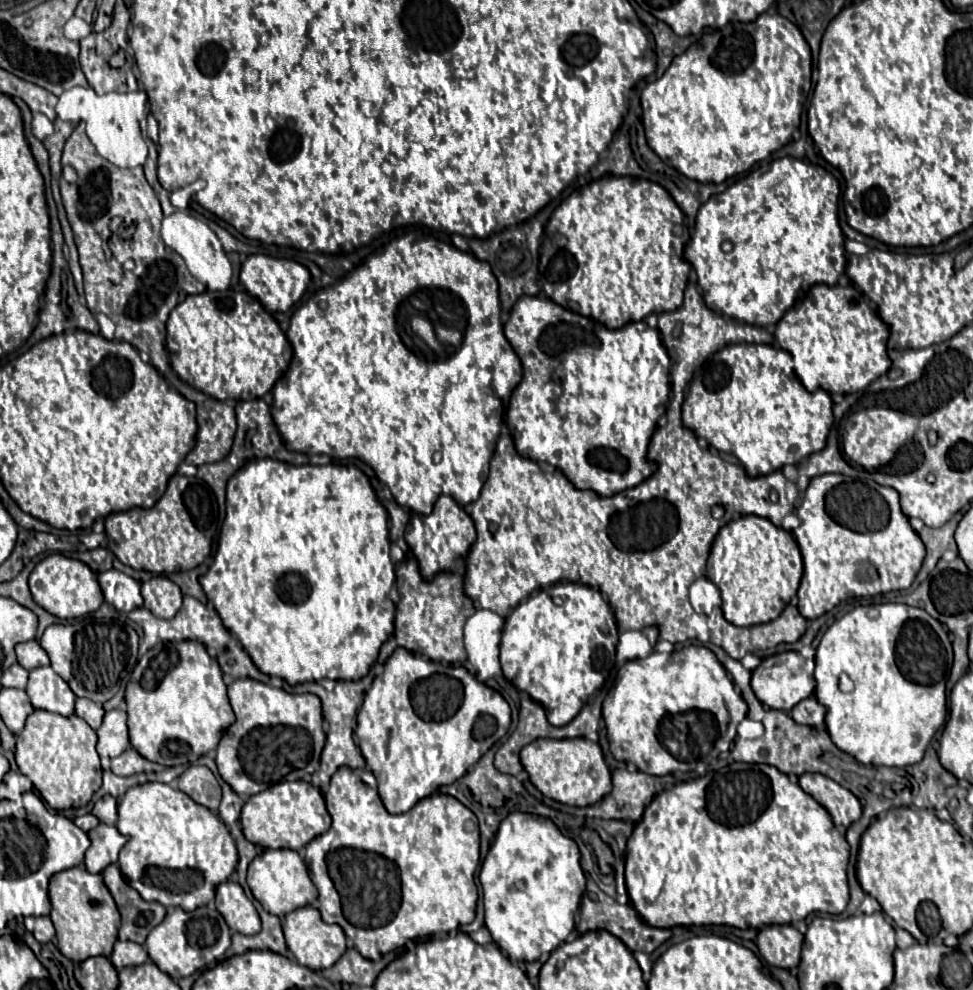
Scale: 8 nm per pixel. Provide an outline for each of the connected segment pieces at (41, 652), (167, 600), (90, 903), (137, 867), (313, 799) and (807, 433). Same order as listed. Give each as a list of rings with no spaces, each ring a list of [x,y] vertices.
[[[25,641],[25,643],[19,643],[15,647],[15,653],[17,653],[17,661],[27,669],[35,669],[35,667],[41,667],[41,665],[49,665],[49,655],[45,653],[45,649],[35,641]]]
[[[155,575],[141,585],[145,607],[155,617],[171,619],[181,609],[181,589],[165,575]]]
[[[81,865],[55,873],[49,883],[49,899],[53,905],[49,917],[57,931],[57,947],[67,959],[79,963],[87,957],[111,955],[113,943],[117,941],[117,929],[121,919],[102,874],[89,873]]]
[[[165,783],[131,787],[119,801],[117,829],[127,837],[119,853],[121,873],[145,901],[197,909],[215,897],[217,885],[237,867],[237,847],[223,821]]]
[[[281,781],[247,799],[240,815],[245,837],[261,847],[269,849],[303,849],[315,835],[325,833],[331,827],[331,815],[325,809],[323,795],[311,783],[305,781]]]
[[[735,343],[717,351],[705,361],[701,373],[689,385],[689,393],[683,401],[683,423],[697,437],[709,441],[719,453],[733,455],[749,475],[767,475],[783,465],[797,465],[803,457],[817,453],[825,447],[827,435],[834,421],[833,401],[825,391],[809,393],[803,389],[799,377],[795,377],[791,355],[773,345]]]

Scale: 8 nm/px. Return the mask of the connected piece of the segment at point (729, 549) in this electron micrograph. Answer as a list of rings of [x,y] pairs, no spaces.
[[[757,515],[727,523],[717,533],[707,559],[707,577],[721,591],[725,619],[739,627],[777,619],[797,593],[801,575],[803,563],[793,535]]]

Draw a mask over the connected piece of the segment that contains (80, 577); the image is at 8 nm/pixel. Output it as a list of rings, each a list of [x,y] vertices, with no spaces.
[[[53,553],[45,557],[41,563],[37,563],[33,573],[29,575],[29,587],[35,603],[59,619],[77,619],[99,609],[99,605],[103,603],[103,593],[99,589],[97,575],[89,569],[89,565],[65,557],[61,553]]]

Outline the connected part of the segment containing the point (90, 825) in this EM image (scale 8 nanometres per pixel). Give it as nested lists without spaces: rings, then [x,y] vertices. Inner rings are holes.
[[[85,813],[81,817],[75,817],[75,825],[81,827],[83,831],[91,831],[91,829],[95,829],[99,825],[99,819],[93,813]]]

